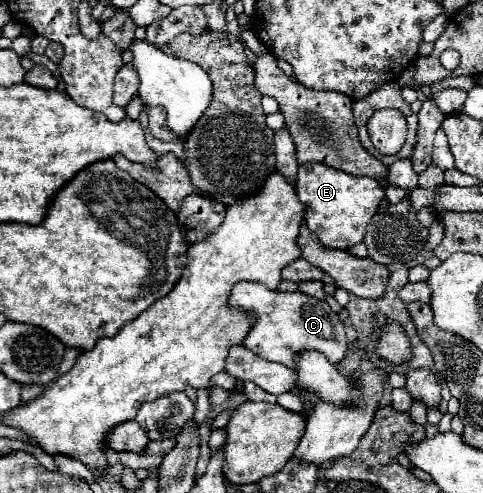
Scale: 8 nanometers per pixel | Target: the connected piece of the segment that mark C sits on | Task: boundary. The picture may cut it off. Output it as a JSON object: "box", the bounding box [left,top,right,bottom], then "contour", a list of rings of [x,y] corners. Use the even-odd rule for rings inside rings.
{"box":[230,284,346,368],"contour":[[[236,284],[230,296],[230,304],[240,310],[252,310],[258,314],[256,326],[246,336],[244,346],[256,352],[258,356],[284,364],[288,368],[296,368],[296,358],[306,350],[316,350],[324,354],[332,364],[338,364],[346,350],[346,334],[344,324],[338,314],[322,300],[316,300],[302,292],[272,292],[264,288],[264,284]]]}

